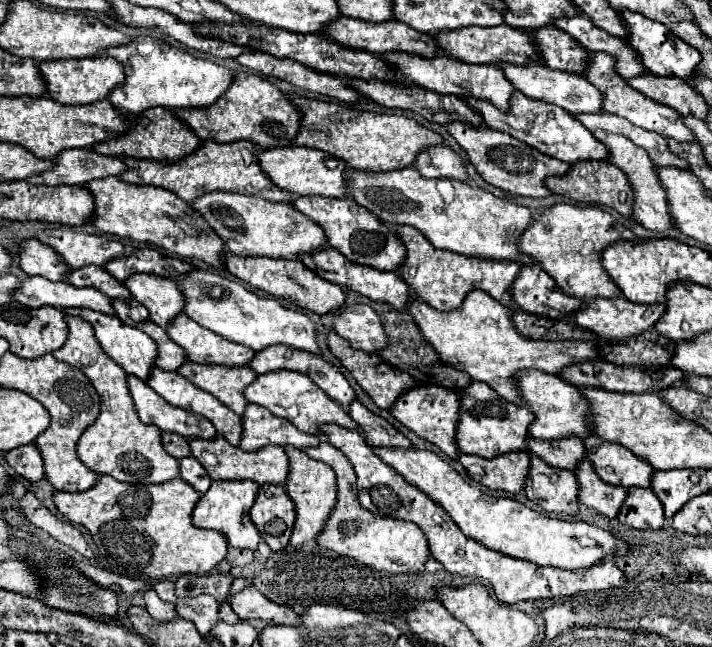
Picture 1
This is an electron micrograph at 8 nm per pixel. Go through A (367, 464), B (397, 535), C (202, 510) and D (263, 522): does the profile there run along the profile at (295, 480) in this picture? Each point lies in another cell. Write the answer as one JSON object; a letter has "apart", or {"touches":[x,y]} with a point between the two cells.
{"A":"apart","B":{"touches":[336,485]},"C":"apart","D":{"touches":[295,512]}}

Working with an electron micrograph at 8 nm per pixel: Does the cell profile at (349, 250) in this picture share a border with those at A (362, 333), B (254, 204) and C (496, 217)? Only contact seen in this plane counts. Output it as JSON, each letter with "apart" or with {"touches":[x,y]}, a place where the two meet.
{"A":"apart","B":{"touches":[311,220]},"C":{"touches":[371,211]}}

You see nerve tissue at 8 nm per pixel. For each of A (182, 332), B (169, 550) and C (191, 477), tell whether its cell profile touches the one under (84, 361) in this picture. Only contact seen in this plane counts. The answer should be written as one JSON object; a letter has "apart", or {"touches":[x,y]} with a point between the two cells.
{"A":"apart","B":{"touches":[137,483]},"C":{"touches":[179,469]}}

